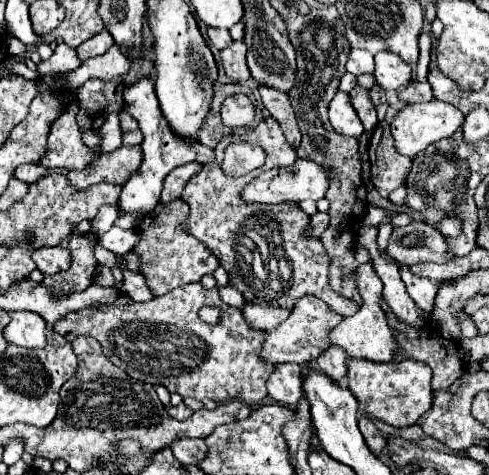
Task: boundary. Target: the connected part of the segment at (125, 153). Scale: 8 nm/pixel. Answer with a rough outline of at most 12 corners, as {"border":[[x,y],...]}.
{"border":[[121,145],[69,171],[75,189],[123,185],[141,165],[141,145]]}

